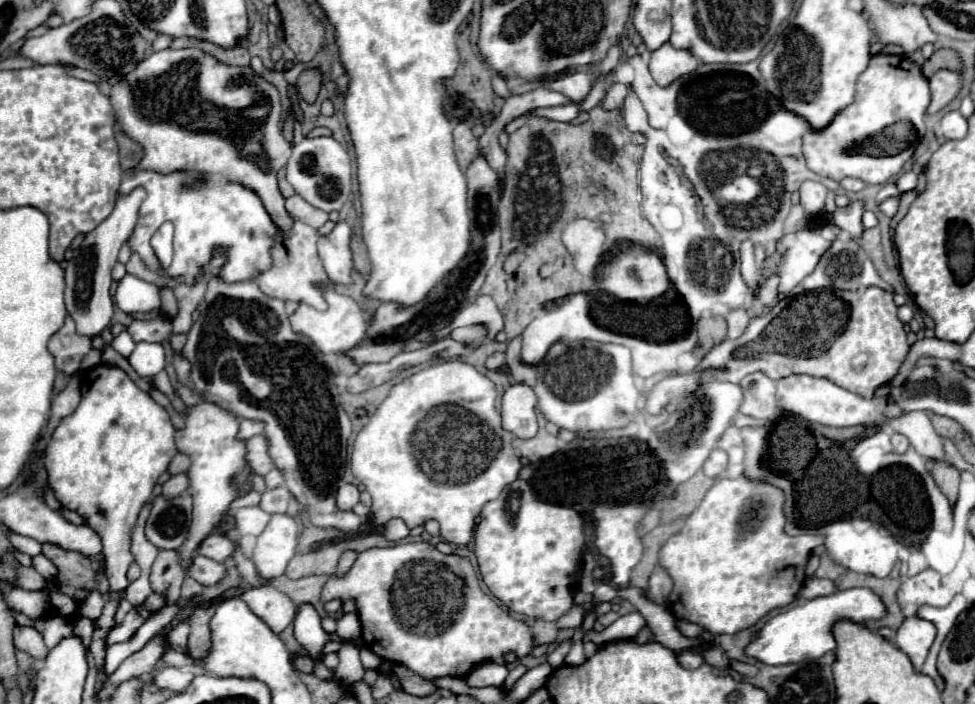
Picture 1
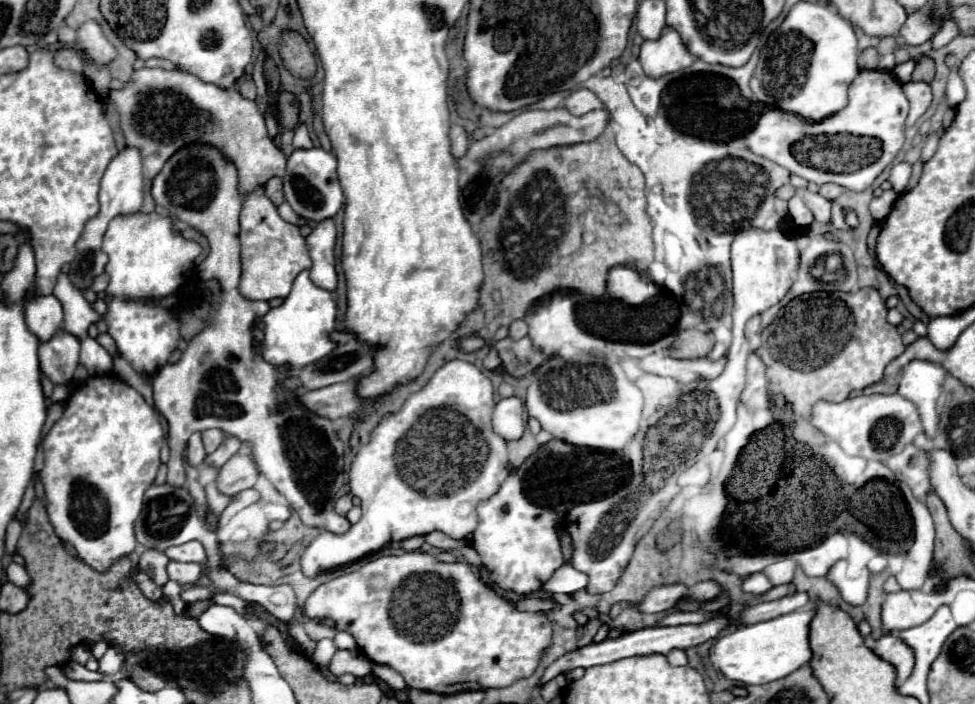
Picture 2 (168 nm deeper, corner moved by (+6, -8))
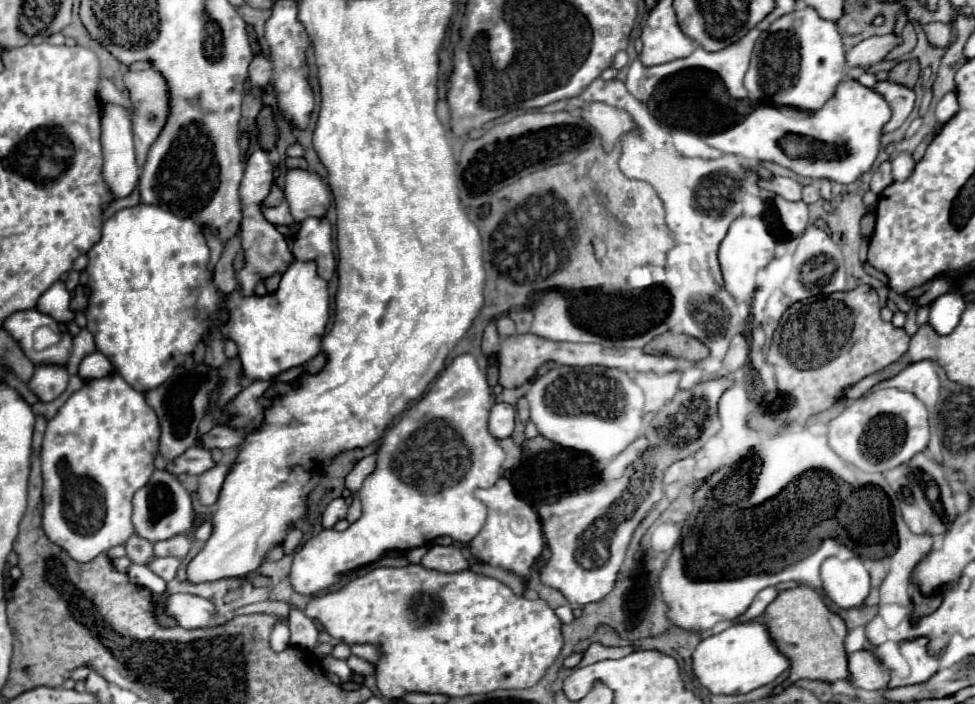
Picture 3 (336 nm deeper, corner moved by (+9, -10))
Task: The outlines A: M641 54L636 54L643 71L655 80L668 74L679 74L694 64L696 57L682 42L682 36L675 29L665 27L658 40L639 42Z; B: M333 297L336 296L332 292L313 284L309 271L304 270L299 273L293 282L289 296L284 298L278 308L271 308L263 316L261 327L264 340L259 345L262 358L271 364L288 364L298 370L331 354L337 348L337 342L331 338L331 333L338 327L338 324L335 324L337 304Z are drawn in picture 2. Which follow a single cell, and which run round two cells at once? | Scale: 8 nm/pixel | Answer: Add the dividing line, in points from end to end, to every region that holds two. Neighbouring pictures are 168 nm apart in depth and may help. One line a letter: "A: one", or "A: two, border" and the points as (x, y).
A: one
B: one

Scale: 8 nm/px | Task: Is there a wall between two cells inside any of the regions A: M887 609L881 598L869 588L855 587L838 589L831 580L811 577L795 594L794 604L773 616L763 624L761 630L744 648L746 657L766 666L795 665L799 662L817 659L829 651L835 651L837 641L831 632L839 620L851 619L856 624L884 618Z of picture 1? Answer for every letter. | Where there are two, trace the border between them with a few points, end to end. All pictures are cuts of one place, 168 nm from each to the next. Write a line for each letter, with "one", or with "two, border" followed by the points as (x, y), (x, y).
A: two, border (838, 590), (827, 595), (795, 600)

